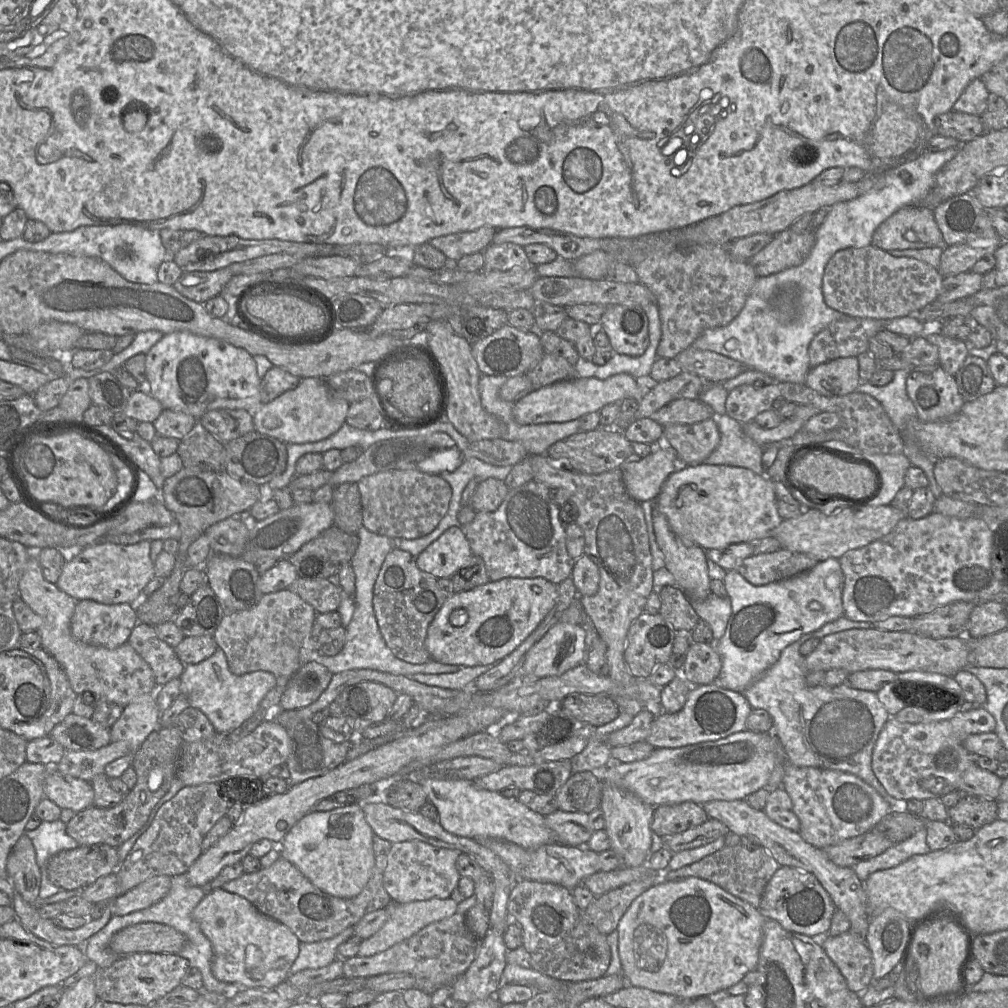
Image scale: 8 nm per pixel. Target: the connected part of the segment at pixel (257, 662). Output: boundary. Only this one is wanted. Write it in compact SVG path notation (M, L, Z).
M286 588L264 594L260 601L249 609L224 615L213 636L218 647L224 651L233 674L242 675L260 670L271 672L276 677L276 686L284 692L291 677L301 667L299 654L305 638L317 631L316 615L317 612L310 604Z

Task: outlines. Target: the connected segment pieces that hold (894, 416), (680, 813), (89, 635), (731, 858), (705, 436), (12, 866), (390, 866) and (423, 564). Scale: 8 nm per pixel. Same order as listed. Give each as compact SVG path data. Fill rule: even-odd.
M898 369L887 385L875 386L870 382L860 382L855 392L868 394L878 400L893 424L900 429L909 419L917 417L917 410L906 389L909 374L908 369Z
M685 801L656 806L650 827L655 838L665 839L699 826L708 819L707 813L700 804Z
M81 600L71 619L71 633L86 644L115 649L127 643L137 623L135 604Z
M738 844L710 854L701 860L675 871L665 871L662 880L677 881L688 877L710 881L728 893L748 902L759 909L764 889L780 864L761 846L756 850L748 850Z
M714 418L691 425L669 424L663 427L663 442L676 451L680 465L703 463L720 442L720 432Z
M23 834L13 846L6 863L7 878L23 899L33 904L39 895L41 871L32 840Z
M420 840L393 843L383 873L383 886L398 903L450 898L461 875L456 868L459 850L435 847Z
M461 526L448 528L438 539L433 541L416 558L418 568L435 578L451 578L458 570L469 565L472 551Z

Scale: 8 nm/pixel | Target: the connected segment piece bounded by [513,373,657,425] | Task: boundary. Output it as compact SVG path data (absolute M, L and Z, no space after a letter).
M626 373L616 374L607 379L576 376L533 390L514 403L513 416L521 425L567 422L591 412L599 412L605 405L620 403L626 398L633 398L639 402L656 384L657 382L649 376L637 378Z

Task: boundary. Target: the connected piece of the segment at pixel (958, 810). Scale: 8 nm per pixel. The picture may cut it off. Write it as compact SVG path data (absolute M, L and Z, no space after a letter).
M962 795L956 805L948 808L948 822L979 829L998 819L997 810L997 800Z

